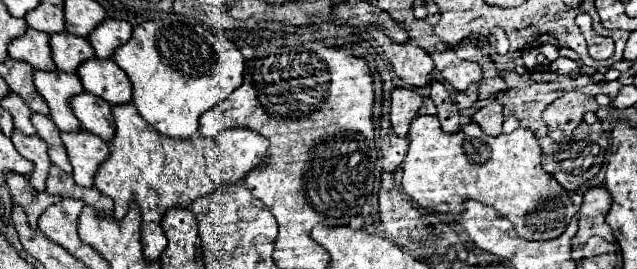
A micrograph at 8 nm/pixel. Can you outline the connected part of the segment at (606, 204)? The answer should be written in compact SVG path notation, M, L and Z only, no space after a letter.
M593 187L583 195L579 217L605 217L611 207L611 195L603 187Z

